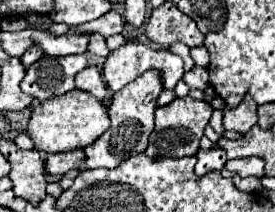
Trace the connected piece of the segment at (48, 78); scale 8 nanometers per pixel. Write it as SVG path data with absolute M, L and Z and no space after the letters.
M84 54L42 56L26 70L20 88L24 94L30 94L38 100L48 100L74 90L74 76L82 68L86 68Z

